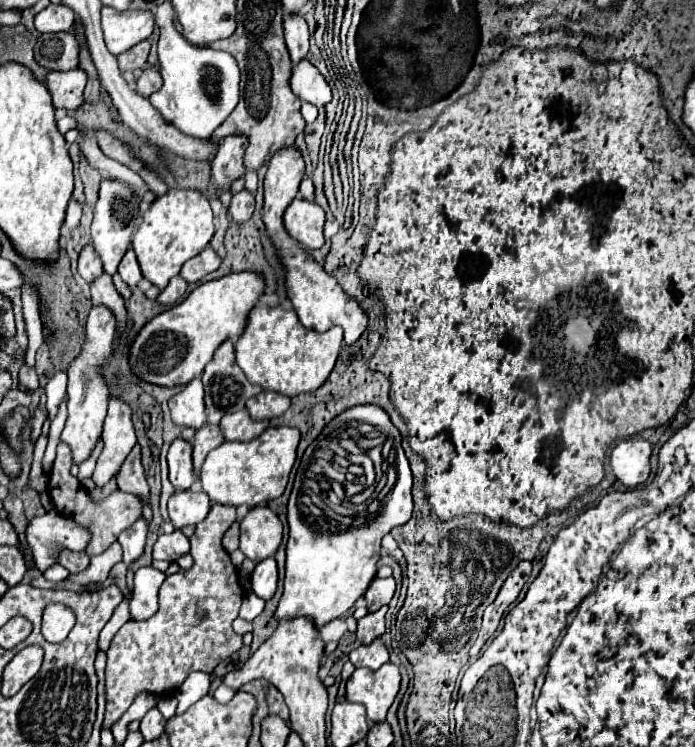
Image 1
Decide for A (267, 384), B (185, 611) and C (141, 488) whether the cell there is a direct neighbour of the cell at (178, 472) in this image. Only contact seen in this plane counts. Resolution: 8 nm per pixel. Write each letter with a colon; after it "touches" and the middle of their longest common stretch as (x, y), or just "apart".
A: apart
B: apart
C: apart

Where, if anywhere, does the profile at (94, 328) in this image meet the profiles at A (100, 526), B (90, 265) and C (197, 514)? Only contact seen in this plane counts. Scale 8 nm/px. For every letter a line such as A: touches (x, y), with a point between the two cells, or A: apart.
A: touches (70, 450)
B: apart
C: apart

